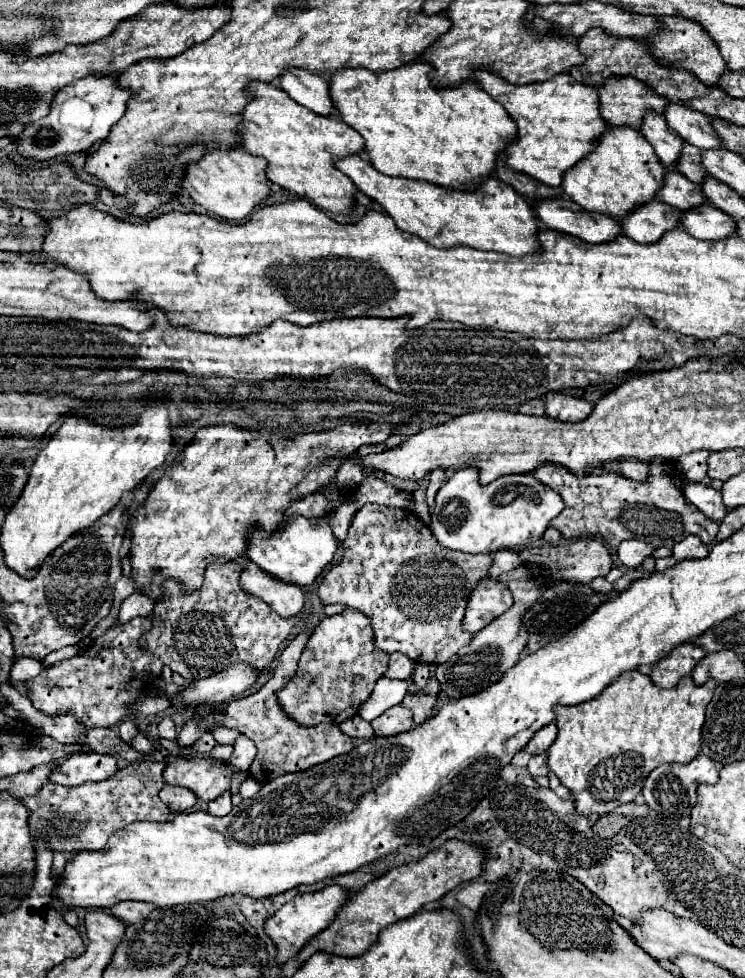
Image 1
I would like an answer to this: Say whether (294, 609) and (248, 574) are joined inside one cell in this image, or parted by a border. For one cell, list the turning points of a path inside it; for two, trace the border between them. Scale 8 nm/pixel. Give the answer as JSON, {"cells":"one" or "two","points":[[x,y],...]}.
{"cells":"one","points":[[272,584]]}

